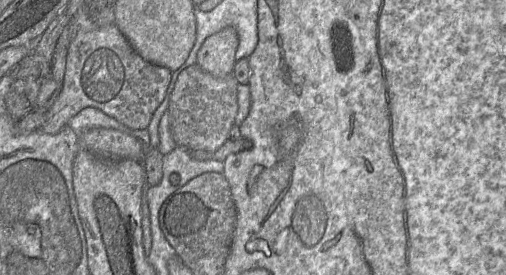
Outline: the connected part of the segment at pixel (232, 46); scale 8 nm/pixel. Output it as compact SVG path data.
M228 26L209 36L202 44L196 64L214 77L224 77L233 73L238 47L238 34Z

